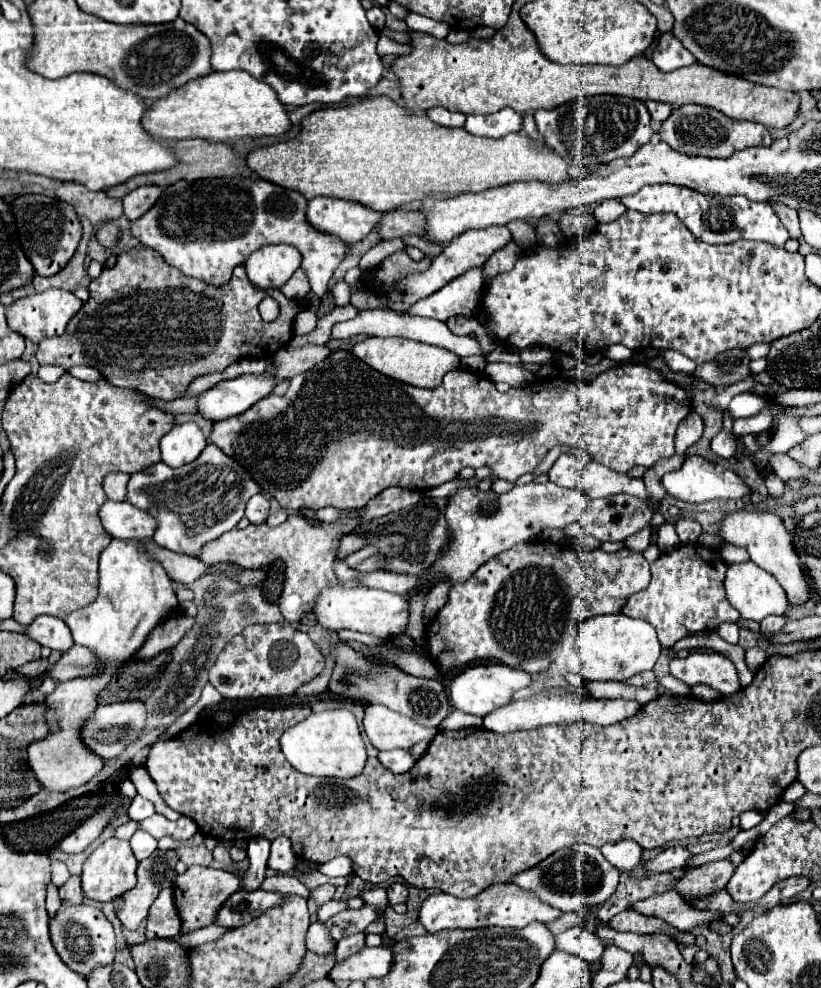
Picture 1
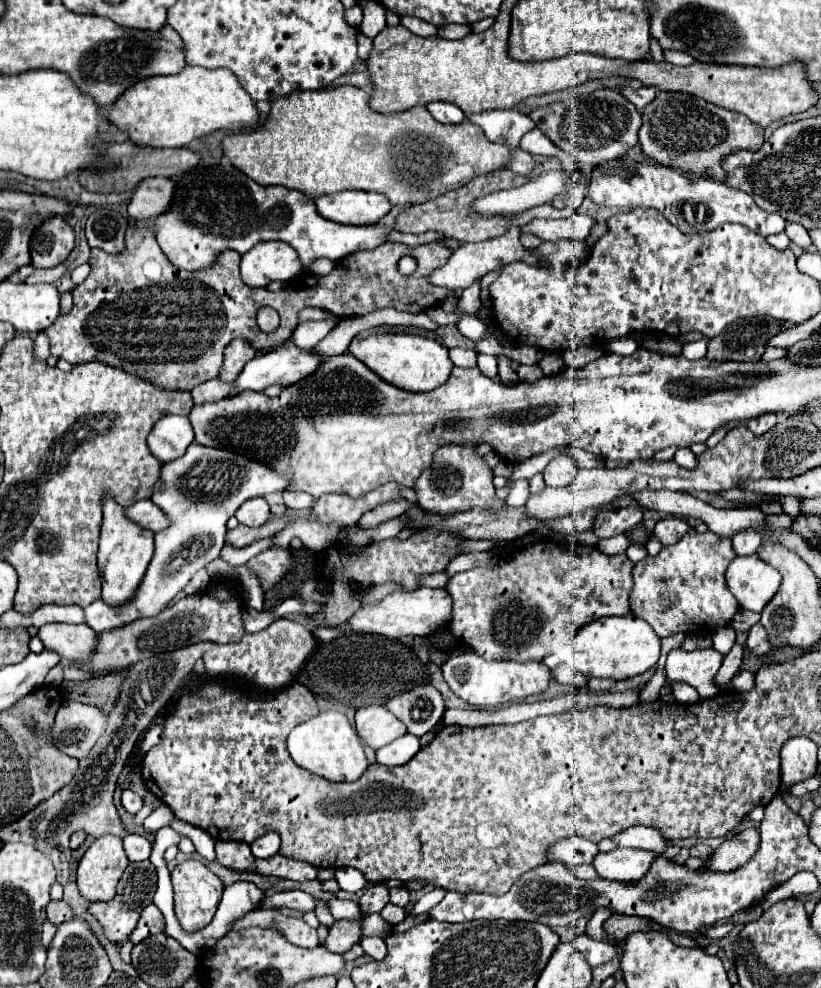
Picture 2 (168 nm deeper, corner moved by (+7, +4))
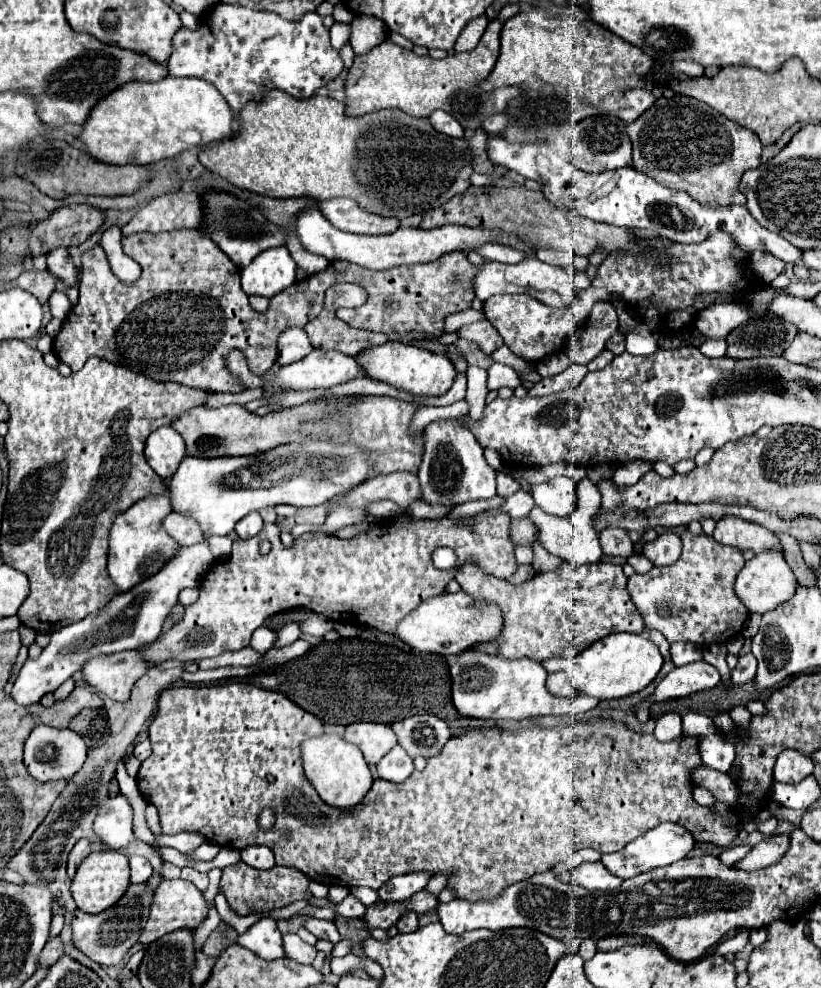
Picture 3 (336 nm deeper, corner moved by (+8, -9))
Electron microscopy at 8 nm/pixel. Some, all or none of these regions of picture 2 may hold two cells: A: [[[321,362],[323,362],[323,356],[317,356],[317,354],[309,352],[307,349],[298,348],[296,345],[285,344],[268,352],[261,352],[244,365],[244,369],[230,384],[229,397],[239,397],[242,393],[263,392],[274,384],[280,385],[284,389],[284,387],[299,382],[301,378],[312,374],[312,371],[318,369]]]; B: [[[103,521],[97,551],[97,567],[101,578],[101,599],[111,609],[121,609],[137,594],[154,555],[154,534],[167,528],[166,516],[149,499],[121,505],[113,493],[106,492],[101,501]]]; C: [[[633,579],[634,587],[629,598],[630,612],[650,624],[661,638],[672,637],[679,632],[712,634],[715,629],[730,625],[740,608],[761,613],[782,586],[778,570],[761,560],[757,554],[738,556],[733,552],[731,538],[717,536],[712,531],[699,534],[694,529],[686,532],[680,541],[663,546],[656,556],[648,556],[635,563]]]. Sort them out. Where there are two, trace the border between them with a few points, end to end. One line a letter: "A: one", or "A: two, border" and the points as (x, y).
A: one
B: two, border (124, 506), (122, 514), (128, 520), (154, 532)
C: two, border (737, 555), (727, 565), (724, 581), (727, 589), (741, 607)

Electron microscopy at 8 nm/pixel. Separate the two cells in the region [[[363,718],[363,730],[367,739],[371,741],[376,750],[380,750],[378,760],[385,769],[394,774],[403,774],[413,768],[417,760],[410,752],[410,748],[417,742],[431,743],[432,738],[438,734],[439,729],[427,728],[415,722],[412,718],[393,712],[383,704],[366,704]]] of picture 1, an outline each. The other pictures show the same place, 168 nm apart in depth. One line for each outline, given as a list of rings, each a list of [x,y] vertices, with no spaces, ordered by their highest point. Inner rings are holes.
[[[366,704],[363,730],[380,751],[410,749],[417,742],[431,743],[439,729],[427,728],[383,704]]]
[[[395,749],[389,751],[379,751],[378,760],[385,769],[389,769],[394,774],[403,774],[413,768],[417,760],[413,757],[409,749]]]

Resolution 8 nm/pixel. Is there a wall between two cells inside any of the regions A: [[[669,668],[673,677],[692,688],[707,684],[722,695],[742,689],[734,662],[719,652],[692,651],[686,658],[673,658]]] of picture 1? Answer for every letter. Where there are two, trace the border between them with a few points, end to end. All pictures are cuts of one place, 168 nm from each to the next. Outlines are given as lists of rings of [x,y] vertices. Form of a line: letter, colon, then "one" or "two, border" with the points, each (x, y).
A: one

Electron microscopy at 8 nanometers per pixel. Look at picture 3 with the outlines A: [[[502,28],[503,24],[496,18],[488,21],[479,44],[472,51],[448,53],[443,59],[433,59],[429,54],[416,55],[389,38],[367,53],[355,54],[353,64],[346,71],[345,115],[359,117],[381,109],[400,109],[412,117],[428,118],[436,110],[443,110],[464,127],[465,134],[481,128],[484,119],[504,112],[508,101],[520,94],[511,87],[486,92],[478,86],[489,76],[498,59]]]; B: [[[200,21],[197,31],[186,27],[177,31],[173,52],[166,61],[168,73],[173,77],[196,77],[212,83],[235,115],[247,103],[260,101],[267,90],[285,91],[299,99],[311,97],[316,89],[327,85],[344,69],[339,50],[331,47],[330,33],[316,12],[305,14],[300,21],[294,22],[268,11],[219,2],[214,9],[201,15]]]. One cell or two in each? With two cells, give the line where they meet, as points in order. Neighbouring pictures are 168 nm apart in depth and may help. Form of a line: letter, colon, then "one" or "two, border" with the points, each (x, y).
A: one
B: one

